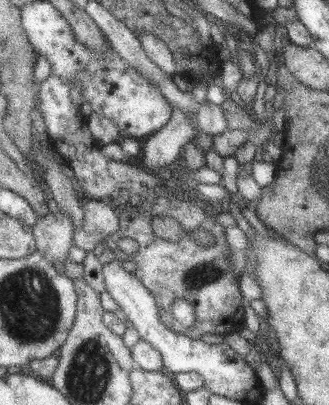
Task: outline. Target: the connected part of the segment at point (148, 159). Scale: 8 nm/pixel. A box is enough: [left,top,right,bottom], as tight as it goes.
[143,105,196,172]

